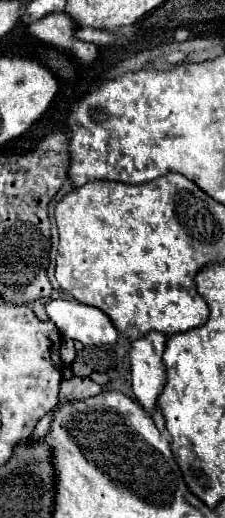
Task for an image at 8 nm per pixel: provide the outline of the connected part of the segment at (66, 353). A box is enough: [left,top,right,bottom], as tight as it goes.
[60,339,76,366]

